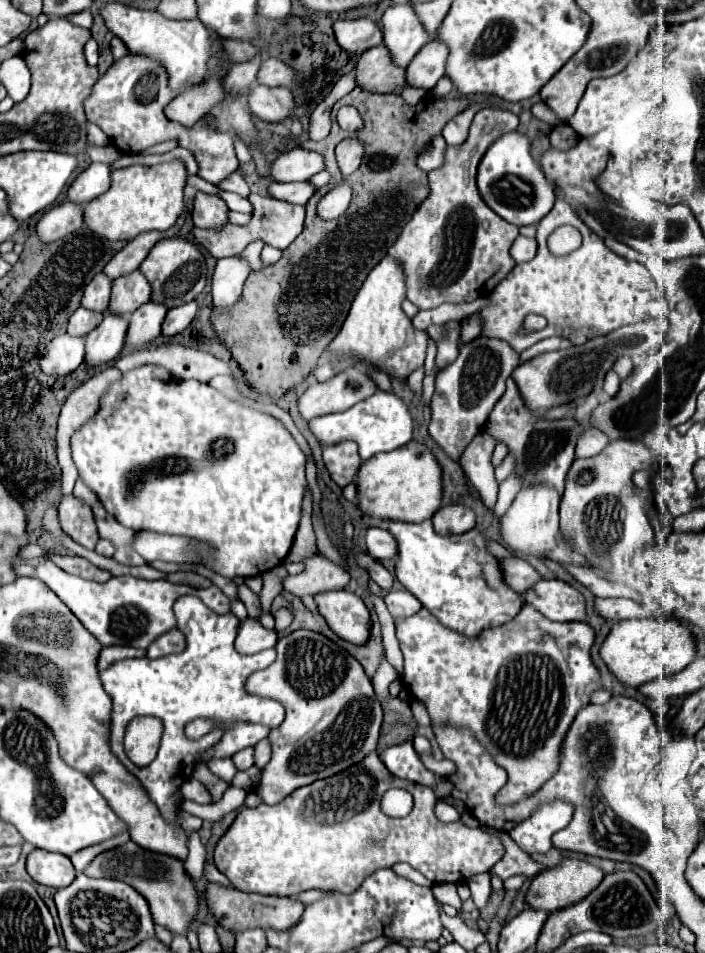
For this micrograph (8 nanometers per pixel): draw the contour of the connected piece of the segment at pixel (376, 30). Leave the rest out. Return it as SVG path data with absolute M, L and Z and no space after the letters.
M370 18L358 20L334 20L332 24L336 42L350 54L362 54L382 44L382 30Z

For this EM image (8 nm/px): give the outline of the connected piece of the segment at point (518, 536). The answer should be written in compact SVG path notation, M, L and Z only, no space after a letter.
M540 484L540 486L528 486L518 492L512 506L500 520L500 534L506 546L512 548L512 552L518 554L530 554L536 558L546 558L552 548L556 548L558 542L558 504L560 496L552 486Z

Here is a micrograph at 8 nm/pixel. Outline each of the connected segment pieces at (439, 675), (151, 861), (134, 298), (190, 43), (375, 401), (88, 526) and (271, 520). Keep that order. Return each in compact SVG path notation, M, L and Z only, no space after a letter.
M524 604L518 616L508 624L486 630L476 638L466 638L444 628L426 608L422 608L418 614L396 622L396 636L404 654L404 684L414 698L426 702L432 724L448 720L454 726L468 726L480 744L494 754L494 760L506 768L506 790L496 794L496 804L516 804L518 800L532 796L532 792L556 772L560 762L560 742L566 730L578 710L590 702L590 694L602 688L600 672L590 660L594 630L586 622L546 620L528 604Z
M126 842L112 850L98 854L84 868L84 874L92 876L92 878L110 876L114 880L124 880L126 884L132 884L136 888L136 892L140 892L148 900L154 922L160 926L166 926L174 934L178 934L178 932L186 934L186 928L190 926L190 922L194 920L194 914L198 912L198 894L196 894L194 882L184 872L184 864L172 856L144 850L134 842Z
M136 270L128 276L114 280L108 312L130 316L136 308L140 308L140 304L146 304L148 300L150 300L150 284L142 276L142 272Z
M112 2L102 6L102 16L106 26L128 46L134 54L144 54L150 58L158 58L170 76L170 86L174 90L182 88L184 82L194 86L206 78L208 58L218 52L220 46L212 40L212 32L200 20L166 20L156 10L136 10L124 4Z
M382 390L376 392L376 396L370 396L368 400L360 400L360 404L354 404L346 412L312 418L308 424L322 446L334 446L344 440L356 442L362 460L368 460L378 452L390 452L412 440L412 416L408 408L396 394Z
M68 496L68 500L60 502L60 526L62 530L78 544L82 544L88 550L94 550L98 542L98 530L92 516L92 510L88 504L78 500L76 496Z
M162 366L136 368L132 372L126 372L120 382L110 386L110 390L104 394L98 414L72 436L72 458L78 466L78 474L82 476L82 480L98 494L104 508L120 524L134 528L134 530L152 530L152 532L194 536L194 538L206 540L212 544L211 552L206 555L206 567L230 579L248 578L248 576L258 576L258 574L262 576L264 572L282 564L286 554L290 552L298 522L302 518L300 500L304 500L306 496L306 474L304 474L306 458L302 450L298 448L298 444L294 442L292 434L282 426L282 422L268 414L262 414L258 410L246 408L238 402L224 398L218 390L210 388L208 384L202 384L198 380L178 380Z

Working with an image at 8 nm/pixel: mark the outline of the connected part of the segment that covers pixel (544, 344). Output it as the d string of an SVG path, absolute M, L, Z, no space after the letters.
M546 338L546 340L530 346L528 350L524 350L524 352L520 354L520 364L528 362L530 358L534 358L534 356L538 356L538 354L552 352L552 350L562 350L562 348L570 348L570 346L572 346L572 344L570 344L568 340L564 340L564 338Z

